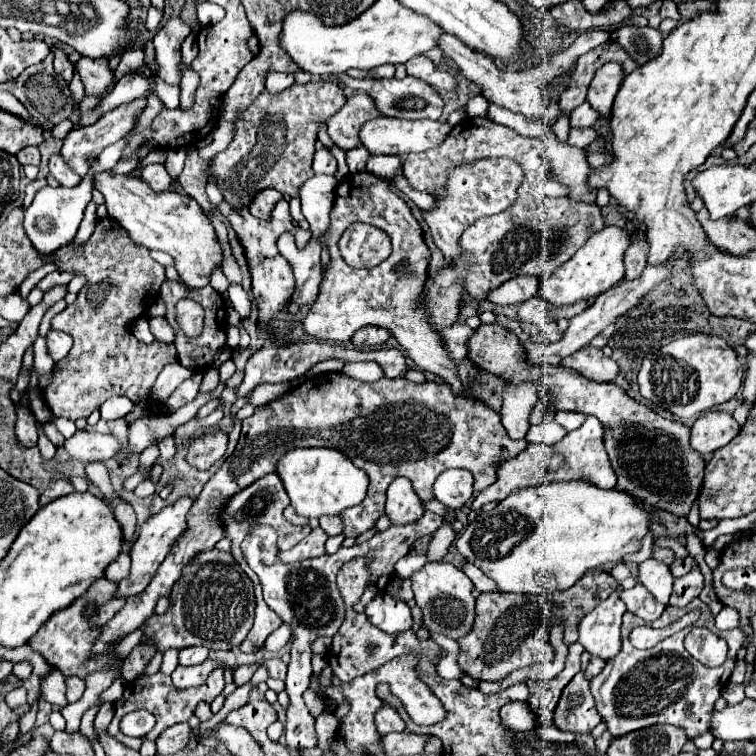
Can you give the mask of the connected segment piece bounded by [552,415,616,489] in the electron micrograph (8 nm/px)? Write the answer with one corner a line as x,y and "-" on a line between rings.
588,415
584,425
576,431
570,431
564,435
560,443
554,447
566,457
564,467
560,467
556,473
552,473
552,481
570,481
570,479
590,479
594,485
610,489
616,485
616,473
612,469
612,463
608,459
608,453
604,449
604,425
594,417

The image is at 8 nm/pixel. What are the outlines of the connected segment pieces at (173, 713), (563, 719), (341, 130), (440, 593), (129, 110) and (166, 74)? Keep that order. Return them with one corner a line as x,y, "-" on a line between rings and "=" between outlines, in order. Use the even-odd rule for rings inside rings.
214,669
214,671
208,675
208,679
206,679
204,685
200,685
200,687
190,687
190,689
182,689
182,691
178,691
178,689
172,685
170,677
164,675
164,673
160,673
160,671
154,673
154,675
140,675
138,679
126,683
126,685
124,685
122,699
114,701
114,719
112,719
112,723
108,725
106,733
108,733
110,737
114,737
116,741
120,741
122,745
126,745
126,743
142,743
142,739
156,739
164,729
172,727
174,723
188,721
200,701
212,703
212,699
214,699
216,695
220,695
222,689
224,689
224,671
222,671
222,669
-
128,709
146,709
146,711
154,713
154,715
156,715
156,727
154,727
146,737
128,737
128,735
124,735
124,733
120,731
120,721
122,721
122,717
128,713
=
580,671
562,691
562,697
554,711
554,725
558,725
562,731
590,733
600,721
602,717
596,711
586,673
=
356,93
352,97
348,97
346,105
334,115
330,117
328,125
328,135
334,141
334,145
342,147
342,149
354,149
360,147
360,129
366,121
378,117
380,111
376,109
374,101
366,95
366,93
=
426,563
420,571
412,575
412,591
416,605
424,613
424,625
430,633
440,633
456,641
470,633
476,619
476,597
474,585
462,569
454,567
452,563
=
138,97
138,99
130,101
130,103
124,103
124,105
116,107
116,109
112,109
112,111
108,111
106,115
102,115
102,117
100,117
94,125
90,125
90,127
72,129
72,131
66,135
60,151
62,157
64,157
64,161
66,161
66,165
68,165
74,173
78,173
80,177
84,177
84,175
88,173
88,169
90,169
88,157
100,155
104,147
108,147
110,143
116,143
120,137
124,137
124,135
132,129
132,125
138,121
138,117
142,115
142,111
146,109
146,103
148,103
146,97
=
172,17
166,25
162,25
154,37
156,61
158,61
158,77
168,85
178,85
182,79
182,55
180,45
188,37
190,27
180,21
180,17

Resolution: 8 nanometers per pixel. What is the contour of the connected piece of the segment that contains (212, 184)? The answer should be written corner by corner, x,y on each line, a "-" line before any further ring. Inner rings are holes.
214,176
209,177
209,180
206,184
206,193
210,199
210,202
215,207
217,207
218,204
223,200
223,195
217,187

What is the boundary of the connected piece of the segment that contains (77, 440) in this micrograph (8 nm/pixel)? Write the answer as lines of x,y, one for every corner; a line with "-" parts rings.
76,431
70,441
64,443
64,447
70,457
84,463
92,463
114,457
114,453
118,453
120,449
120,443
114,435
104,435
96,431

